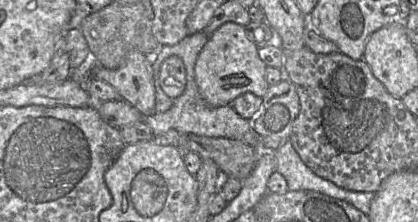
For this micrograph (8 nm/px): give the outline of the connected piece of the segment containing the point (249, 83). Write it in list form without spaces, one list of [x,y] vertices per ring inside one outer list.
[[[226,22],[212,33],[198,55],[195,64],[195,80],[203,101],[209,106],[221,107],[232,105],[232,102],[237,97],[246,92],[251,92],[263,98],[270,86],[266,80],[267,66],[259,57],[258,49],[259,48],[247,36],[245,27],[240,24]]]

